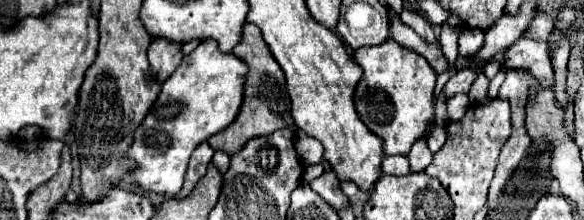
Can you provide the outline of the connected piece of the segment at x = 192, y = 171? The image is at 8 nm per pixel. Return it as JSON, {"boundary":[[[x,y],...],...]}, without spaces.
{"boundary":[[[207,141],[201,143],[199,147],[195,147],[195,151],[191,153],[191,159],[189,159],[189,167],[187,167],[185,179],[183,179],[183,189],[179,191],[177,199],[183,199],[183,197],[187,197],[187,195],[191,193],[193,185],[205,175],[205,169],[207,169],[207,165],[211,163],[213,153],[215,153],[215,151],[211,149],[211,145],[209,145]]]}

